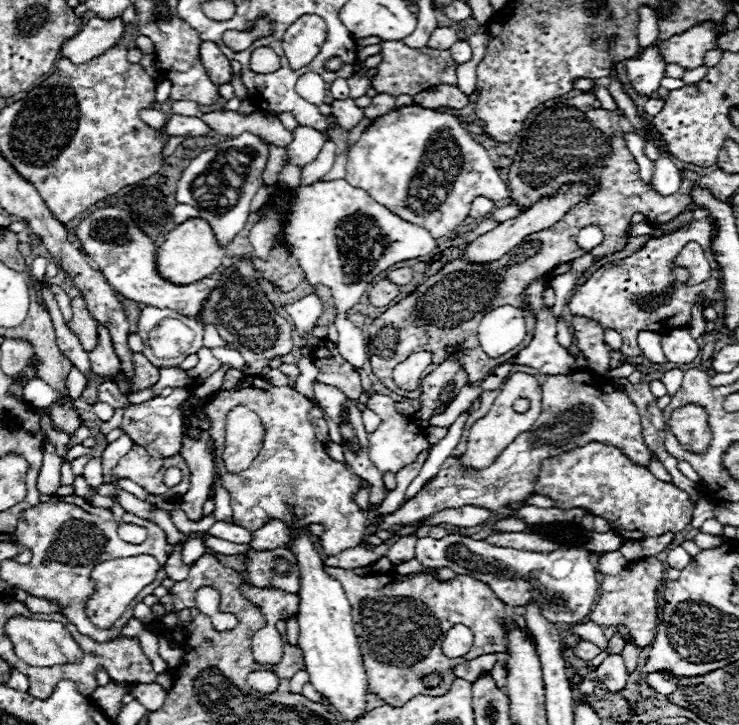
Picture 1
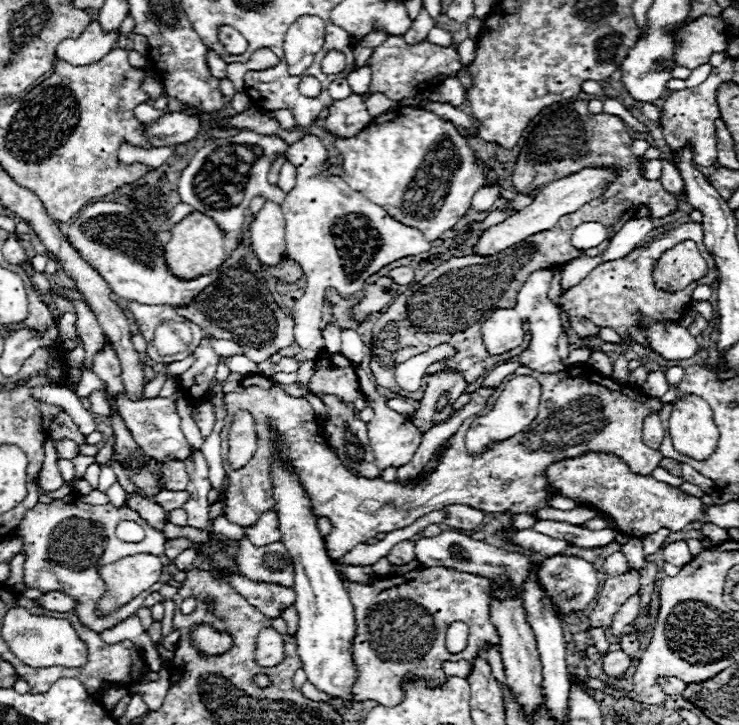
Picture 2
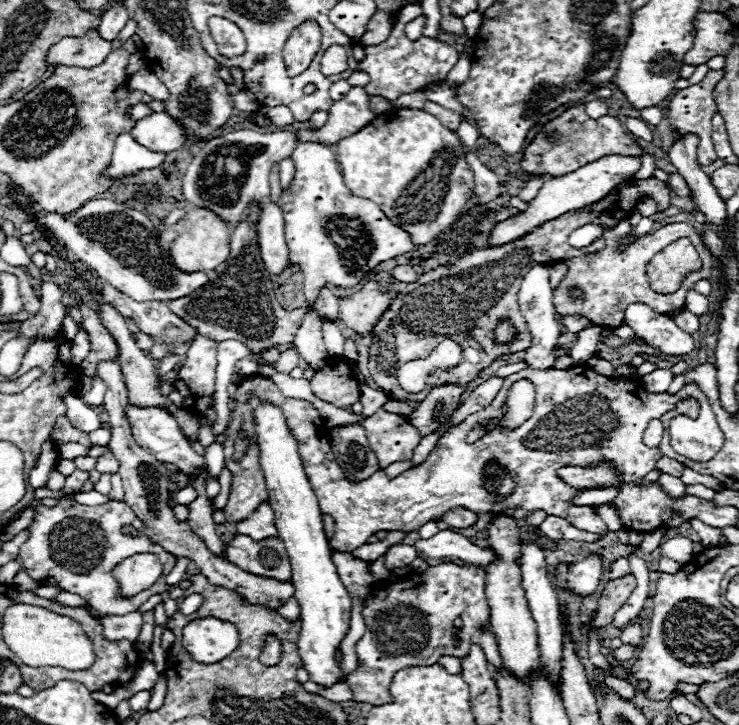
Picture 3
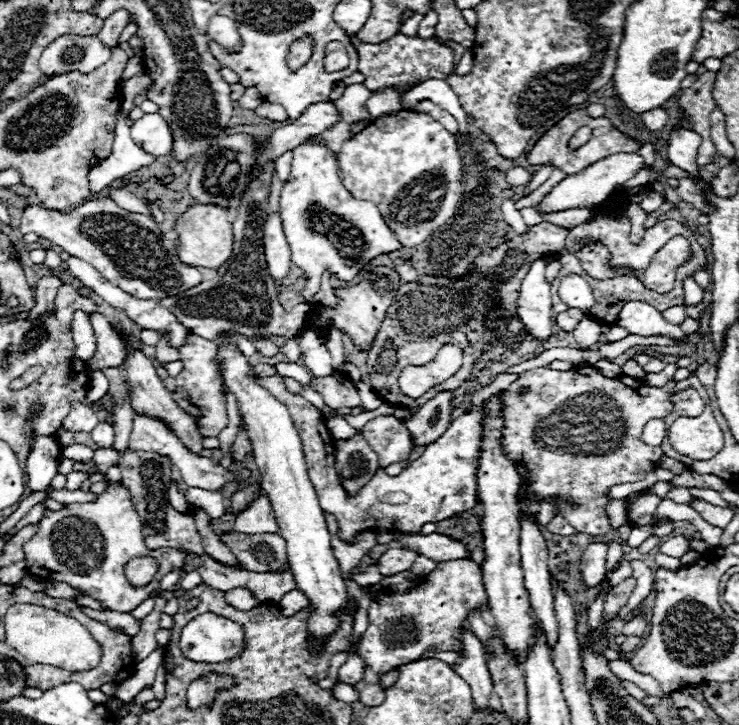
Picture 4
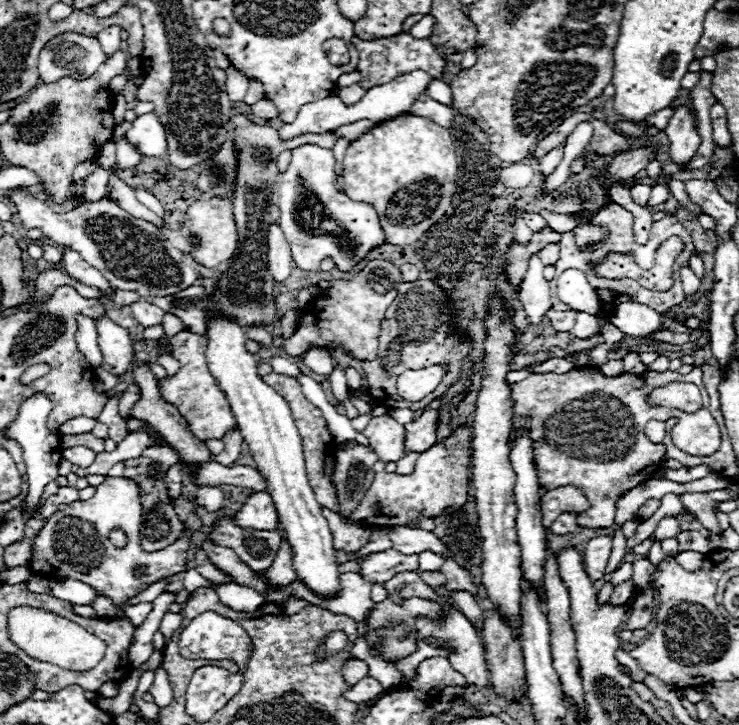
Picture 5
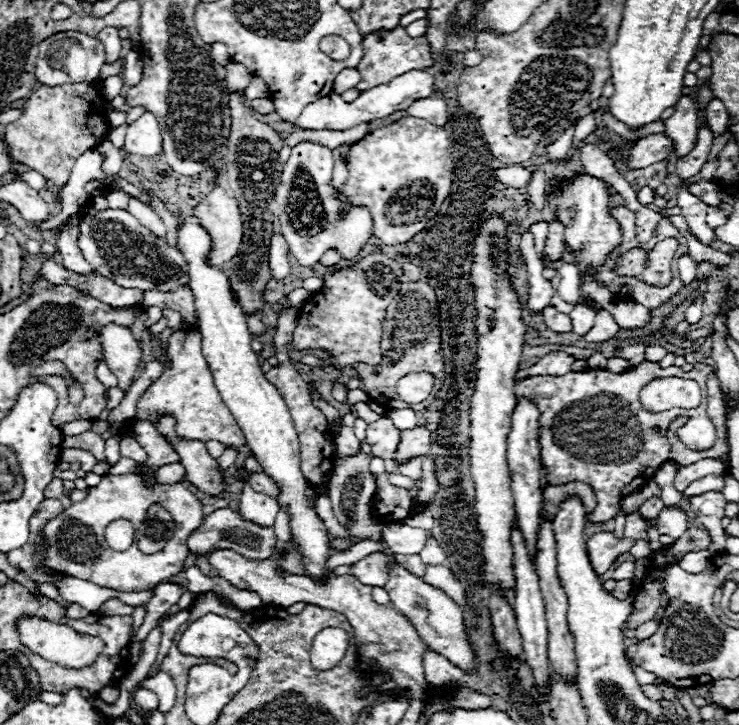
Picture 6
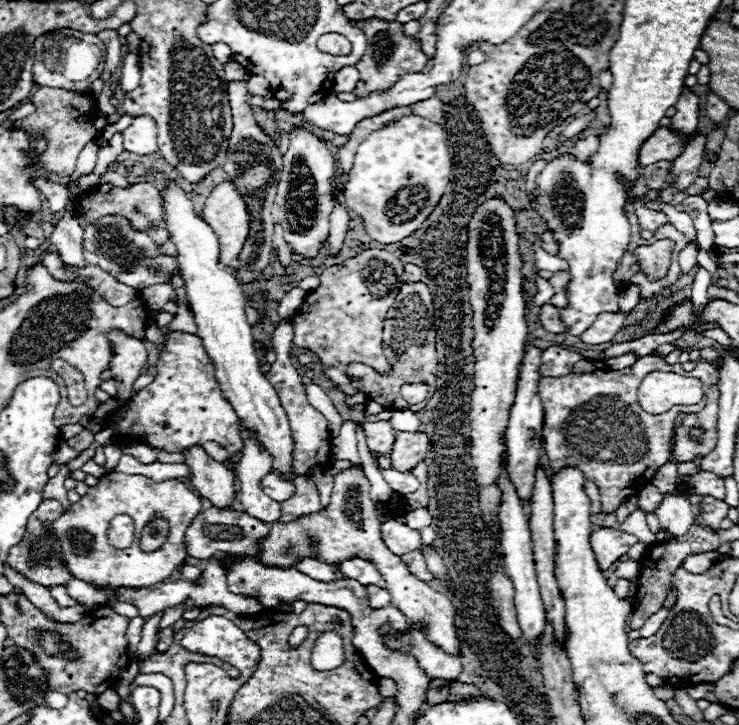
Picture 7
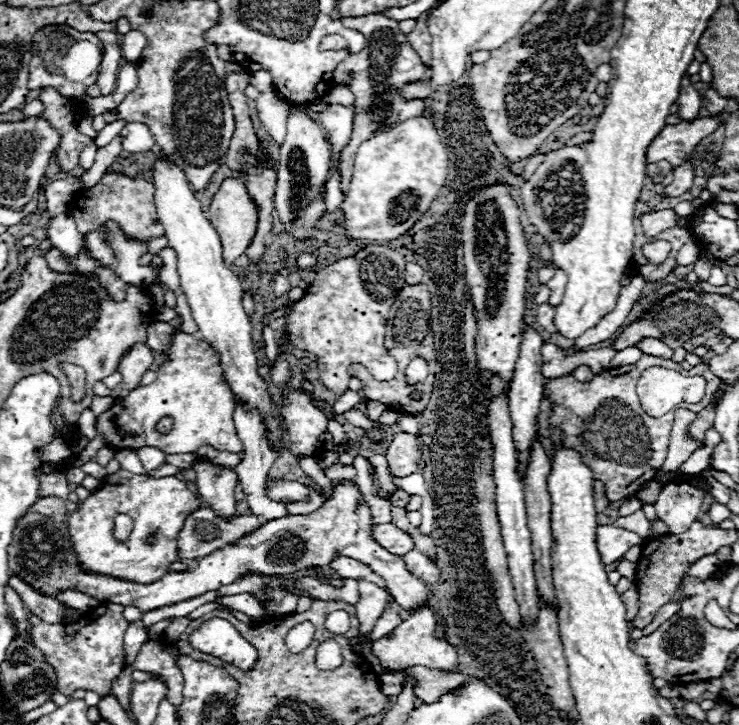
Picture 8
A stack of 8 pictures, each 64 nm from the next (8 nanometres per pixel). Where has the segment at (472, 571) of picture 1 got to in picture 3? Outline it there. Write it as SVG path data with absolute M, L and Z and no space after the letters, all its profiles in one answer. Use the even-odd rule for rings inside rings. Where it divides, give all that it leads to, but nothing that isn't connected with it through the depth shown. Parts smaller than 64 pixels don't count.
M440 530L436 536L424 540L416 540L414 544L420 558L428 560L432 566L442 562L454 562L454 564L478 564L486 568L494 560L494 552L488 548L480 548L472 544L468 538L450 532ZM590 554L582 562L574 564L570 570L566 570L566 566L560 566L558 568L558 584L564 586L564 588L574 590L576 594L588 596L600 584L602 574L604 574L602 556L600 554Z

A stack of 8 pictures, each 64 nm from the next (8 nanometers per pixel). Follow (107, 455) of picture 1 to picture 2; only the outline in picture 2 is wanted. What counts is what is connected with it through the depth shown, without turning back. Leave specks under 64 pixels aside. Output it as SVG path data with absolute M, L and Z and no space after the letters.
M109 466L101 468L98 490L106 492L107 489L117 480L117 476Z

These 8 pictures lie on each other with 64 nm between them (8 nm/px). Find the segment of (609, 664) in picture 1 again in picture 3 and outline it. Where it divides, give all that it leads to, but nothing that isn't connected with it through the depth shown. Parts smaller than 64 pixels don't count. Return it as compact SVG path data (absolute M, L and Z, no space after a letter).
M620 646L620 648L616 648L614 650L614 658L616 658L616 662L618 664L624 664L624 660L630 660L630 658L634 658L634 654L636 654L636 646Z

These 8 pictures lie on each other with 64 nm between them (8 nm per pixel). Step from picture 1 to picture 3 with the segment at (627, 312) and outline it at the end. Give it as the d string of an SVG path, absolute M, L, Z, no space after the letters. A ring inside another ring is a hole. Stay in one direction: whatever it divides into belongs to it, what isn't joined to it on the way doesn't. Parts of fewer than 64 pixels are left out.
M622 220L620 224L608 228L602 232L604 240L606 240L606 248L604 252L596 254L594 258L576 258L576 260L564 260L564 264L568 266L568 272L564 274L560 286L554 290L554 302L556 300L562 300L562 304L556 306L556 312L558 314L578 314L578 316L584 316L588 318L592 324L598 324L598 326L610 326L610 328L618 328L624 324L624 310L628 304L632 302L644 302L648 304L650 308L654 308L656 312L660 314L668 314L670 310L674 308L680 308L684 306L684 298L686 298L686 290L690 286L694 286L698 280L702 278L710 278L712 276L712 270L714 270L714 262L712 262L712 256L710 252L704 248L702 244L702 238L696 234L696 230L684 222L676 222L676 224L666 224L662 226L660 230L652 232L652 234L644 234L640 236L634 244L630 244L626 250L618 252L618 242L620 238L626 236L626 220ZM676 238L688 238L692 240L700 260L702 260L702 268L700 270L694 270L690 272L690 276L684 278L682 286L674 292L674 294L656 294L650 284L648 284L648 276L646 276L646 264L652 260L654 254L658 254L662 248L666 248L670 242L674 242ZM578 284L584 292L586 292L586 298L582 302L574 302L566 296L568 288ZM560 290L562 296L556 296L556 292Z

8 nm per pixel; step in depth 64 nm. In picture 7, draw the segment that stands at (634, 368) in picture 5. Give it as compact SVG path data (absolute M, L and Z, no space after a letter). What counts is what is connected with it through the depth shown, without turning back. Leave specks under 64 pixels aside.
M678 328L669 334L650 334L644 336L644 338L638 338L638 340L632 340L632 342L620 342L620 344L612 344L608 350L604 350L604 354L600 356L600 358L594 358L594 360L590 360L590 362L604 362L604 366L606 366L606 362L610 360L610 358L614 358L614 356L620 356L620 354L626 354L626 352L636 352L638 356L646 356L646 354L652 354L658 346L662 346L662 344L675 342L679 339L684 331L682 328Z

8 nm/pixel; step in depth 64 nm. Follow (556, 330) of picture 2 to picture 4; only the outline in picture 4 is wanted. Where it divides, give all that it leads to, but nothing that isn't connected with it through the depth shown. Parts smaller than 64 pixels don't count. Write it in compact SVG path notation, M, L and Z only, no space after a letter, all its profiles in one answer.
M534 260L522 282L518 296L518 316L528 326L528 330L538 338L548 338L554 326L554 310L550 298L550 284L544 278L546 262Z

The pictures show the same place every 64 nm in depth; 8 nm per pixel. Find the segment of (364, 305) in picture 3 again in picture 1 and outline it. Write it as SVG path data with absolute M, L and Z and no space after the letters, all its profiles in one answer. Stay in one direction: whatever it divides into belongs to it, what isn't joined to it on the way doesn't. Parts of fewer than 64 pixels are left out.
M380 280L378 284L374 284L370 290L368 290L368 300L374 308L380 308L380 306L388 306L392 304L396 298L400 296L400 288L396 284L392 284L390 280Z

